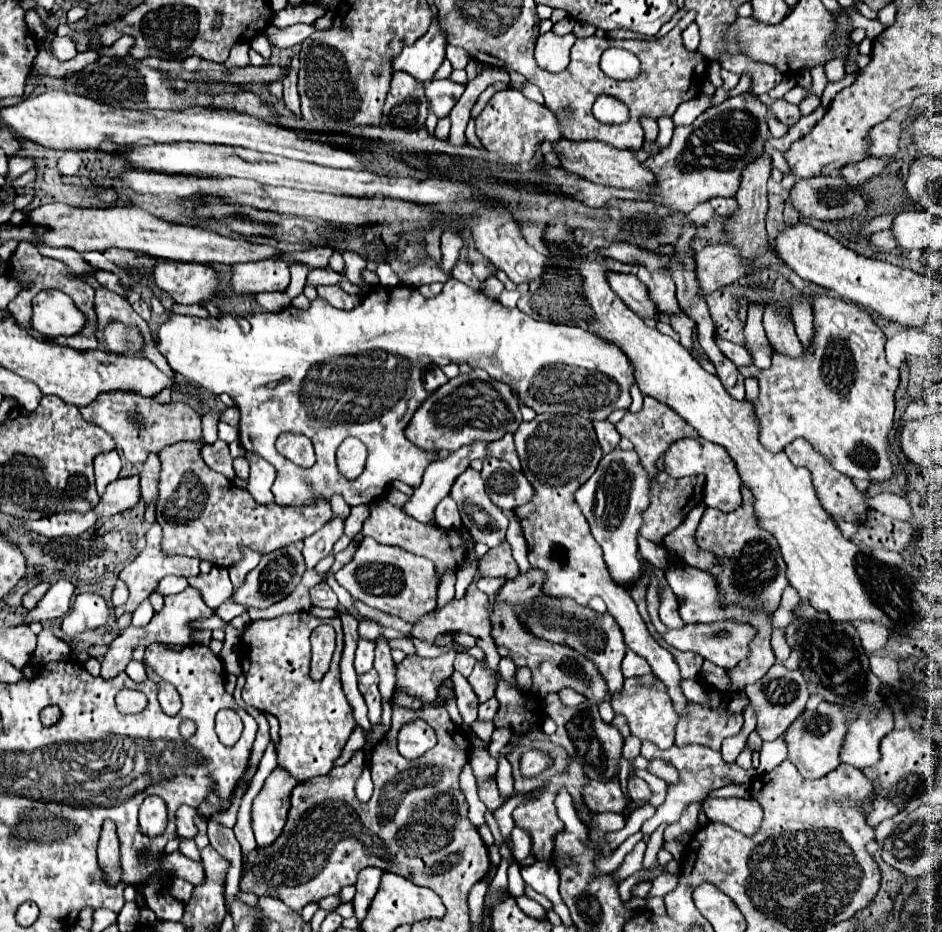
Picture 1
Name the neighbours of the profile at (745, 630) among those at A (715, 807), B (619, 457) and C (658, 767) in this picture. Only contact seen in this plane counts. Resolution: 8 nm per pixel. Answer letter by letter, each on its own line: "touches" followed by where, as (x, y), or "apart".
A: apart
B: touches (639, 562)
C: apart

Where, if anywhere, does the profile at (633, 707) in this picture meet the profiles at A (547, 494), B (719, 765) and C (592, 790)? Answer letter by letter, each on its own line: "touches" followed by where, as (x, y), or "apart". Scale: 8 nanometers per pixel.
A: touches (667, 693)
B: touches (656, 745)
C: apart

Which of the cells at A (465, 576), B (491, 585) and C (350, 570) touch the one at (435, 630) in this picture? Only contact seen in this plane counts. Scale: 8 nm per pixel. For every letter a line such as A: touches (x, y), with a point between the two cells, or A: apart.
A: touches (464, 594)
B: touches (482, 591)
C: touches (423, 616)

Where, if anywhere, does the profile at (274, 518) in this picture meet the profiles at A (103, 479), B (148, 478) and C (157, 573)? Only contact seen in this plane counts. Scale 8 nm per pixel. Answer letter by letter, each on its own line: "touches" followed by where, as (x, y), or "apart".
A: apart
B: touches (158, 479)
C: touches (173, 554)

